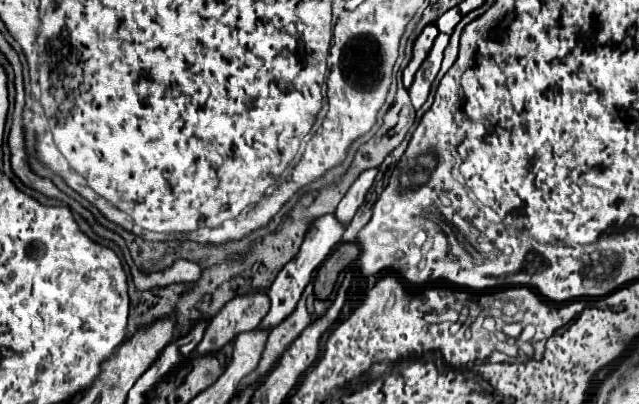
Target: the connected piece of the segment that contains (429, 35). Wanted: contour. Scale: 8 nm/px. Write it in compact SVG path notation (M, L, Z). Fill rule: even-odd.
M428 24L428 26L422 30L422 34L416 38L414 48L412 48L412 60L410 60L408 66L404 68L404 86L406 86L406 88L410 88L412 78L414 78L416 70L420 68L420 64L424 62L428 50L432 48L432 42L434 42L436 36L438 36L438 28L436 28L436 24Z

